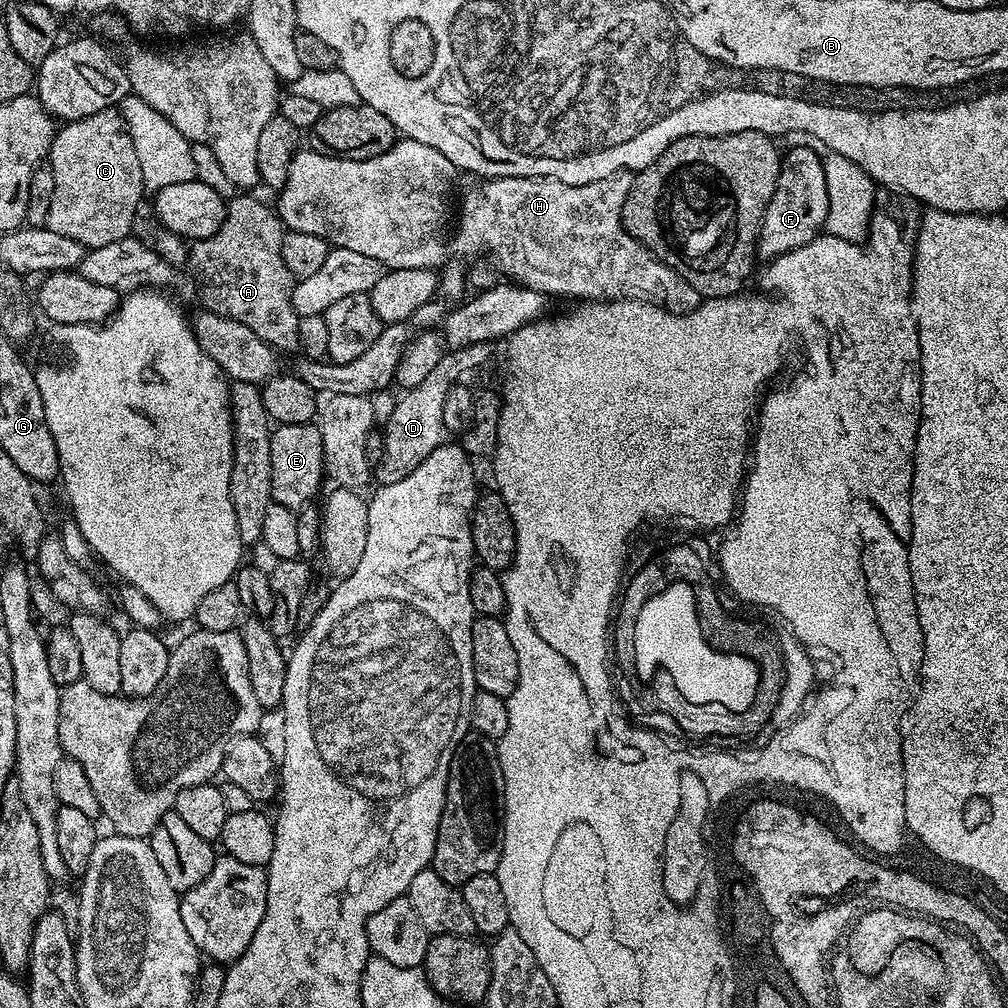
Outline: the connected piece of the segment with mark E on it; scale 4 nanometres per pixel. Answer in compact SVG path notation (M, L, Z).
M315 423L276 424L271 429L270 444L270 486L275 503L293 510L311 505L316 499L320 483L325 483L324 451L322 434Z

